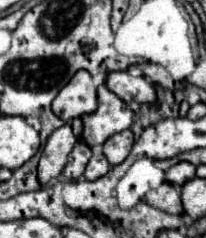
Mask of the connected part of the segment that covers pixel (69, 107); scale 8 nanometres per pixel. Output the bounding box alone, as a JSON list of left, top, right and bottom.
[52,71,98,121]

